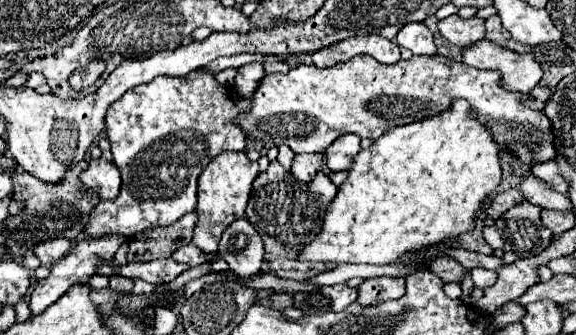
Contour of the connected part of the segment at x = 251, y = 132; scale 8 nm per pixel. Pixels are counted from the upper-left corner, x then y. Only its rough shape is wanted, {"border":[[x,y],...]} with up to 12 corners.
{"border":[[411,57],[265,75],[237,123],[323,153],[467,99],[501,151],[555,159],[551,121],[501,73]]}

